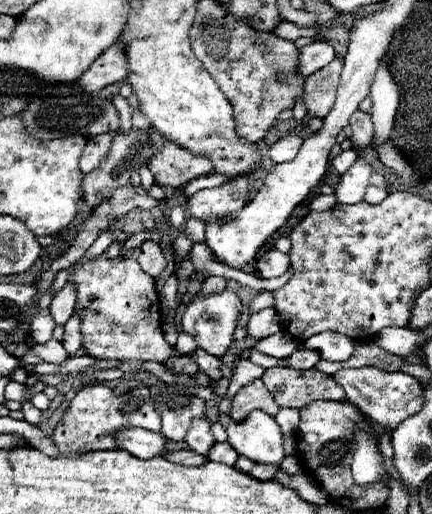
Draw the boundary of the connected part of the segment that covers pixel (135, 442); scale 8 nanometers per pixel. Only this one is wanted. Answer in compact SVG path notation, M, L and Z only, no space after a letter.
M124 429L120 435L120 449L140 457L140 459L152 459L158 455L164 455L172 445L170 439L166 439L162 433L154 433L148 429Z

